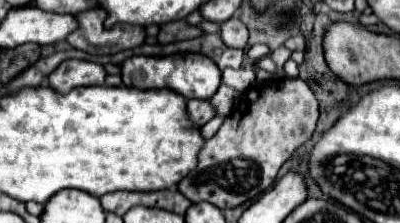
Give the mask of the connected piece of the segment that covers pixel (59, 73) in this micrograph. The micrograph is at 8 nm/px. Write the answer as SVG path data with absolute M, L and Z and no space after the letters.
M69 59L69 61L63 61L49 75L49 87L57 93L69 93L75 87L103 85L105 77L107 77L107 73L99 63Z

